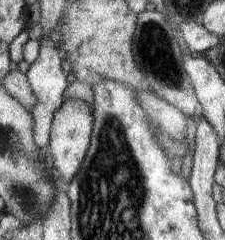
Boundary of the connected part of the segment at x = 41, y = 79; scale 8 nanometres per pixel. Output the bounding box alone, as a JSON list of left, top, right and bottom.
[25,38,69,148]

